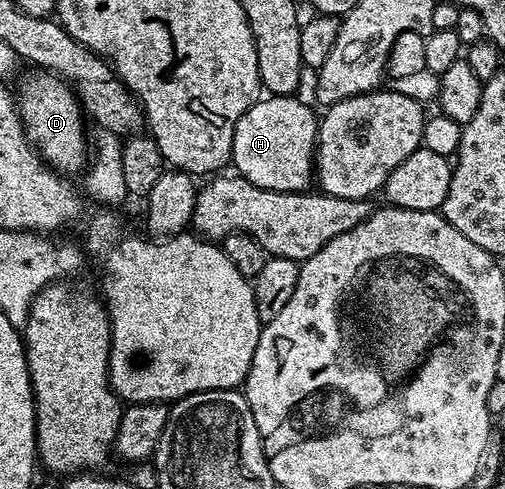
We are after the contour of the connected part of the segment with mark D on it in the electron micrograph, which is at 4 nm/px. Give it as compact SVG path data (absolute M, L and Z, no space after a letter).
M31 73L27 80L17 87L17 106L23 118L23 128L36 151L50 167L67 177L84 170L89 159L89 135L83 132L85 111L79 96L57 75Z

